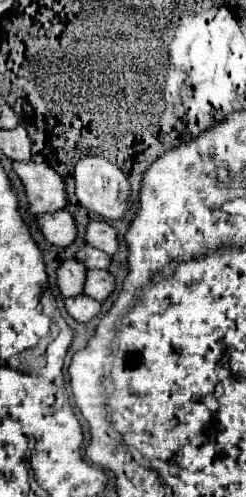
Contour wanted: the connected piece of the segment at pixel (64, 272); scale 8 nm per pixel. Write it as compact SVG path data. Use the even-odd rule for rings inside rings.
M66 259L56 271L56 285L62 297L74 297L84 291L86 267L76 259Z

